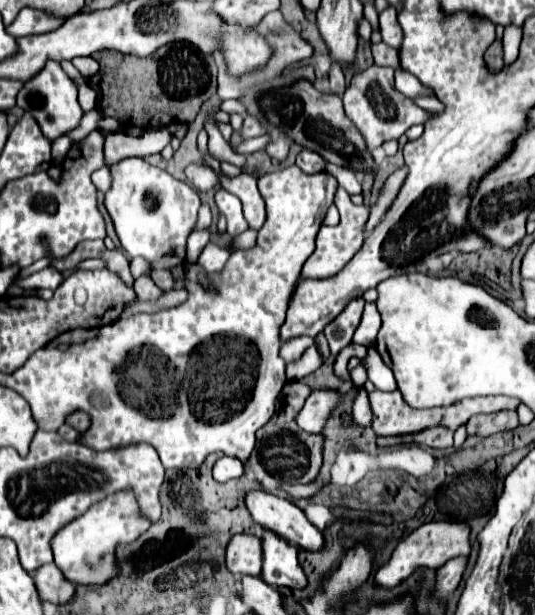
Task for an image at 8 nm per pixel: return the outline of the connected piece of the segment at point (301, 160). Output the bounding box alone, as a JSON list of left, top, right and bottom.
[297,150,327,174]

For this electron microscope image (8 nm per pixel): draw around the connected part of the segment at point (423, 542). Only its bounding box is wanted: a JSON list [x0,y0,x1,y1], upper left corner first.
[375,522,469,588]

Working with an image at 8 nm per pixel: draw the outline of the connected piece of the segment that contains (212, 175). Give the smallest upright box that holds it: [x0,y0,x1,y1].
[185,164,219,192]

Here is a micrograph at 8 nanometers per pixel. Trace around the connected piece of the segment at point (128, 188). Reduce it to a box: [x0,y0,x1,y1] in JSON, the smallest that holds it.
[105,158,199,270]

